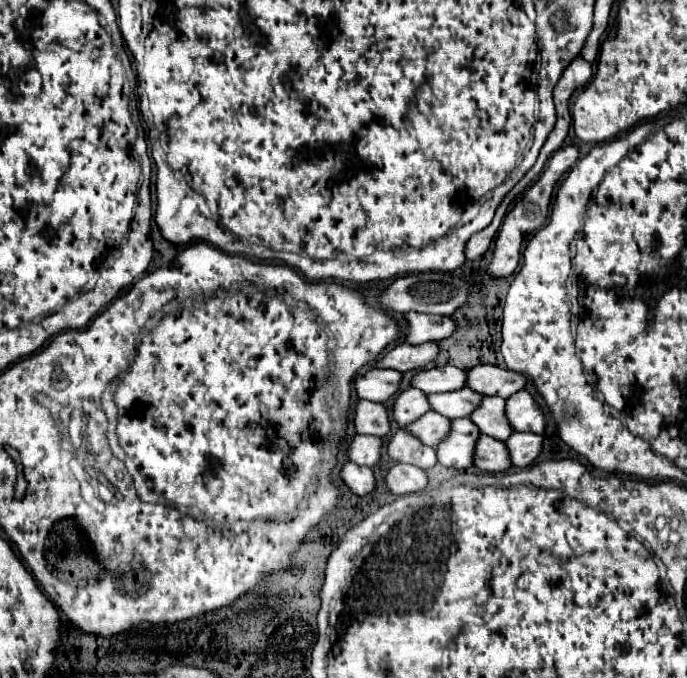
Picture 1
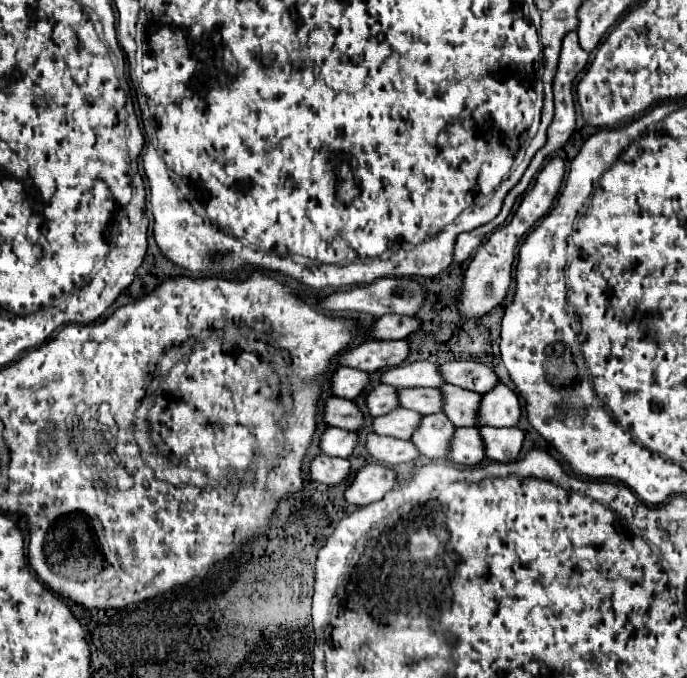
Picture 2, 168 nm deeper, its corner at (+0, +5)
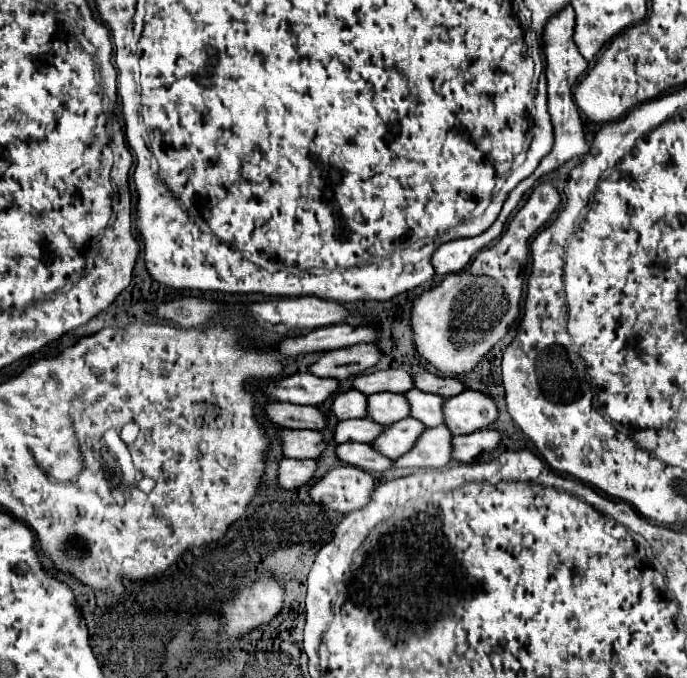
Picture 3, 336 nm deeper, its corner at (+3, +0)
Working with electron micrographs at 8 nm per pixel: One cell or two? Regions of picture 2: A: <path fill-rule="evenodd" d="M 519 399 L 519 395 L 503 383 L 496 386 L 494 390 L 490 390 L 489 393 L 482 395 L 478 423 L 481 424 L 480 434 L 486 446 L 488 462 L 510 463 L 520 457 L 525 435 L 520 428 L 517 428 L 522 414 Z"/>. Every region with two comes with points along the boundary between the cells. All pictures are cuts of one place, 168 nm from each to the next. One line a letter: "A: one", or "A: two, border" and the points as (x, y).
A: two, border (481, 426), (499, 427), (516, 427)

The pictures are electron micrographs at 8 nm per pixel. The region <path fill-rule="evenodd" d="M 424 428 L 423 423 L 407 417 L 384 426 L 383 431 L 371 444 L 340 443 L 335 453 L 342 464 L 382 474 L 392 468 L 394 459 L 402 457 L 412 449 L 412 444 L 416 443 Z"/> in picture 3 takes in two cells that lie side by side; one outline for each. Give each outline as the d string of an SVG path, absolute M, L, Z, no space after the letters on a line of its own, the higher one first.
M412 417L400 419L389 426L384 426L379 436L371 441L371 447L388 459L397 459L412 449L412 444L416 443L424 428L423 423L416 422Z
M346 442L340 443L335 451L342 464L353 466L366 472L387 472L392 468L393 460L373 450L371 444Z

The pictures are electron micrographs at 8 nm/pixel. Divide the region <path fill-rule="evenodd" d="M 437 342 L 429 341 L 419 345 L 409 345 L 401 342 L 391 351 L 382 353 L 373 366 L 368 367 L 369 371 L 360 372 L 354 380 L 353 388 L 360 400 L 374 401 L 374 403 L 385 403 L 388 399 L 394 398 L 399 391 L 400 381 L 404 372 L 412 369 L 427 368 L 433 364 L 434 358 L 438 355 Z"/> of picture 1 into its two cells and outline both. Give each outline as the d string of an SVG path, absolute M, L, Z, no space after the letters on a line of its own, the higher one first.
M429 341L419 345L409 345L406 342L401 342L391 351L382 353L382 356L378 358L373 367L394 369L400 371L400 373L412 369L425 369L433 364L438 352L437 342Z
M373 366L369 371L360 372L354 380L353 388L360 400L385 403L394 398L399 391L400 381L403 374L394 369L381 369Z

